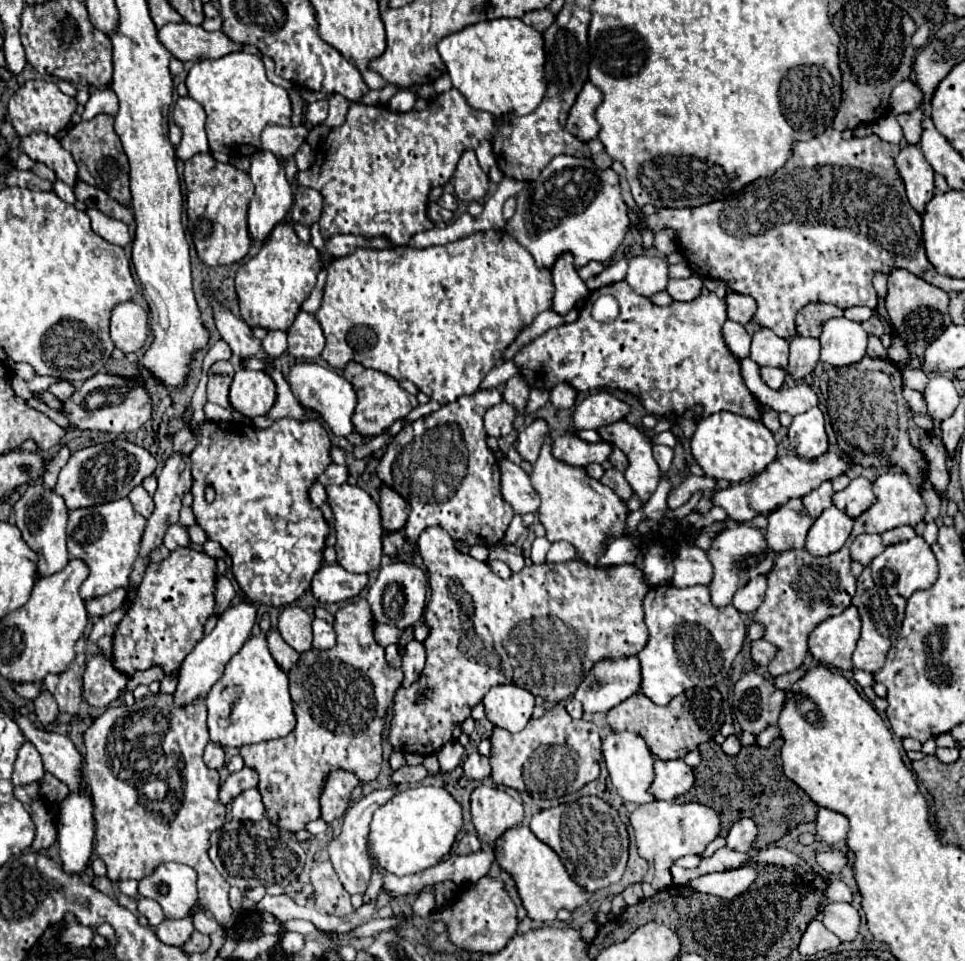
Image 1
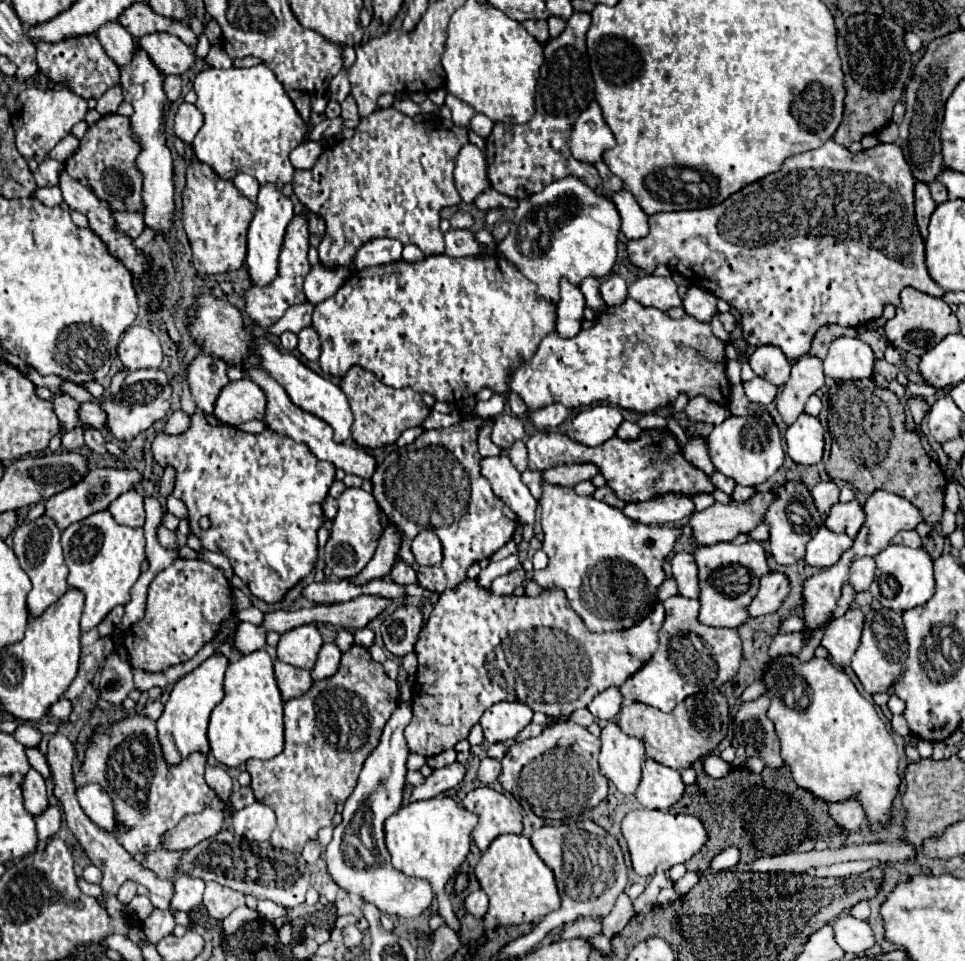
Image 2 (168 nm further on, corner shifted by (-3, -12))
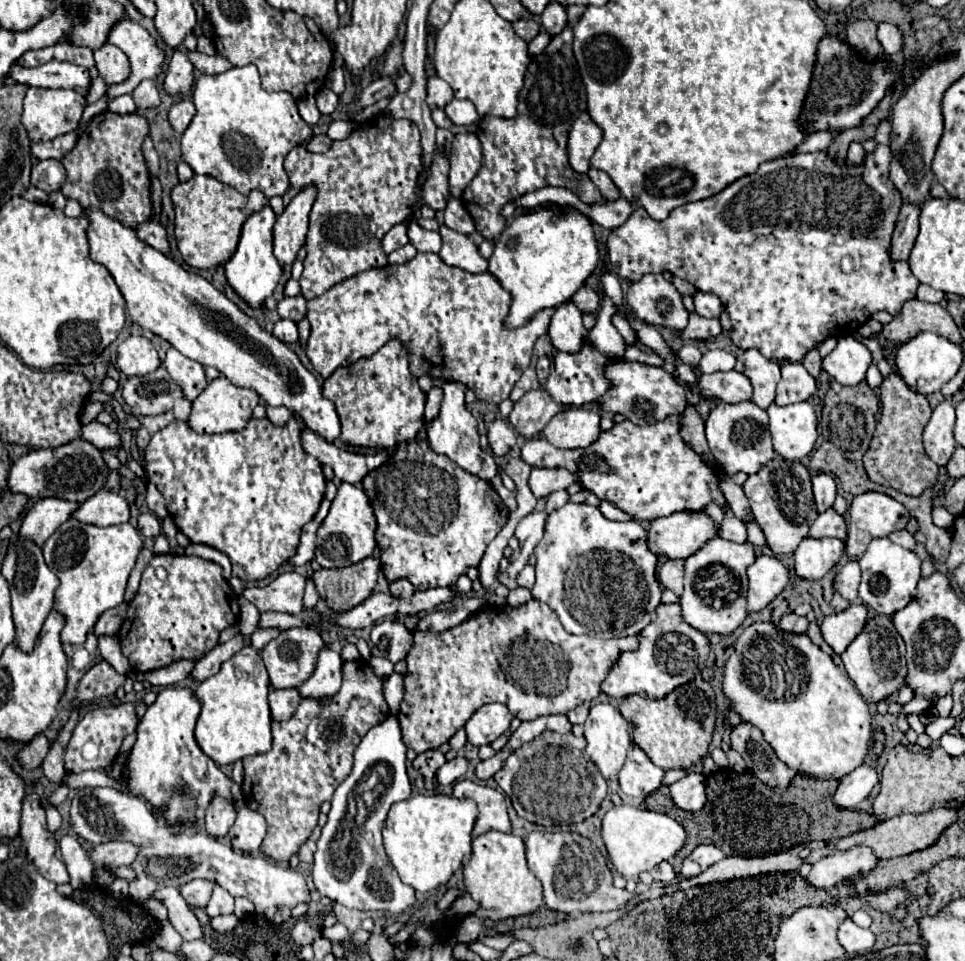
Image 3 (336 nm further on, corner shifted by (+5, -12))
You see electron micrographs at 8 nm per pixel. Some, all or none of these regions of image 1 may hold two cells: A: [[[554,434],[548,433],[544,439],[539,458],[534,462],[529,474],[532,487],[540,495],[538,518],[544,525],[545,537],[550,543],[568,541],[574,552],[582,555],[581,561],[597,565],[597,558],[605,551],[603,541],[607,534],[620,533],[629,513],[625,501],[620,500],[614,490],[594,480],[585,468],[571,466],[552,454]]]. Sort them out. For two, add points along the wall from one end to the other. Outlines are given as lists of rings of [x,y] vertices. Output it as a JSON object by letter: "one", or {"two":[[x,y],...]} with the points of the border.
{"A":"one"}

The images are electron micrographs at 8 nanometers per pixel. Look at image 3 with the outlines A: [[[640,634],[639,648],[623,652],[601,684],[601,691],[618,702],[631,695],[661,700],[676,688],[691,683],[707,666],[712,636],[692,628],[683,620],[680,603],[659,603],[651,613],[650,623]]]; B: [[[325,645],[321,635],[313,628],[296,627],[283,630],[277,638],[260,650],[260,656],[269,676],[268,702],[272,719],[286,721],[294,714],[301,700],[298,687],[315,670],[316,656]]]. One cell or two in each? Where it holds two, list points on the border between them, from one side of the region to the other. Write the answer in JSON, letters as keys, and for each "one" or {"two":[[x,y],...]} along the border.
{"A":"one","B":{"two":[[270,685],[284,687],[297,688]]}}

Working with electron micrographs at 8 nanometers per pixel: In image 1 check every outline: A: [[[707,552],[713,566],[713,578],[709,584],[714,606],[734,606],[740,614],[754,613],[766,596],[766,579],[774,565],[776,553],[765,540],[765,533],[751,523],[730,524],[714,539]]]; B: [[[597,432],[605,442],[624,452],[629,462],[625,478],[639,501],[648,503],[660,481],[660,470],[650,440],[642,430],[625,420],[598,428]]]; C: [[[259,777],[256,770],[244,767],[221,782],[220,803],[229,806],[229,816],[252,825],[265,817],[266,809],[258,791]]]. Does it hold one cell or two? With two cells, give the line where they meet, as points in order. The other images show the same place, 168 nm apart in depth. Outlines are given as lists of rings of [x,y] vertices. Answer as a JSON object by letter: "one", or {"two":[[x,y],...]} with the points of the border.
{"A":{"two":[[764,575],[753,576],[732,596],[731,604]]},"B":"one","C":{"two":[[257,787],[244,789],[229,803],[229,806]]}}

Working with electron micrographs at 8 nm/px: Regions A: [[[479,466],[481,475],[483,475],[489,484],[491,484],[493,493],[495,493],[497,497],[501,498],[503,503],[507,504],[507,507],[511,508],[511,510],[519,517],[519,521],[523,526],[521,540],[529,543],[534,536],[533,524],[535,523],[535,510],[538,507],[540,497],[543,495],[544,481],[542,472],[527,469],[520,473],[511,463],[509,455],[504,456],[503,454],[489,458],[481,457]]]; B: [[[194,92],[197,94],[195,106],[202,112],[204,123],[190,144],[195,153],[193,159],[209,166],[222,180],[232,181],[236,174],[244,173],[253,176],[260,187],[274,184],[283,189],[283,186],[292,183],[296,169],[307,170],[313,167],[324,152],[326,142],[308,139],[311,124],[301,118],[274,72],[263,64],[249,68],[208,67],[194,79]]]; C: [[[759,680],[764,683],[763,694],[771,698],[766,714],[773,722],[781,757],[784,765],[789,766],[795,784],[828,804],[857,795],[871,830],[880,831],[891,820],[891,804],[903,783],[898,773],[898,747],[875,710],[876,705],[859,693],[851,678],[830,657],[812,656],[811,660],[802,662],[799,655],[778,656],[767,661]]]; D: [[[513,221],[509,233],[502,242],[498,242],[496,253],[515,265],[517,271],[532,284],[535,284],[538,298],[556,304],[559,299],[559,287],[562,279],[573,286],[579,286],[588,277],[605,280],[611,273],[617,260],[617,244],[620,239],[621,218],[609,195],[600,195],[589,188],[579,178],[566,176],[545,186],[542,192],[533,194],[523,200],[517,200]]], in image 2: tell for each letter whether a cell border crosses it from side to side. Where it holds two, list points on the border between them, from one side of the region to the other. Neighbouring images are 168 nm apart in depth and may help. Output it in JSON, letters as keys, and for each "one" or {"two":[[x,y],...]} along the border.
{"A":{"two":[[521,473],[520,480],[538,500]]},"B":{"two":[[307,139],[299,143],[289,153],[290,163],[296,168]]},"C":"one","D":"one"}

